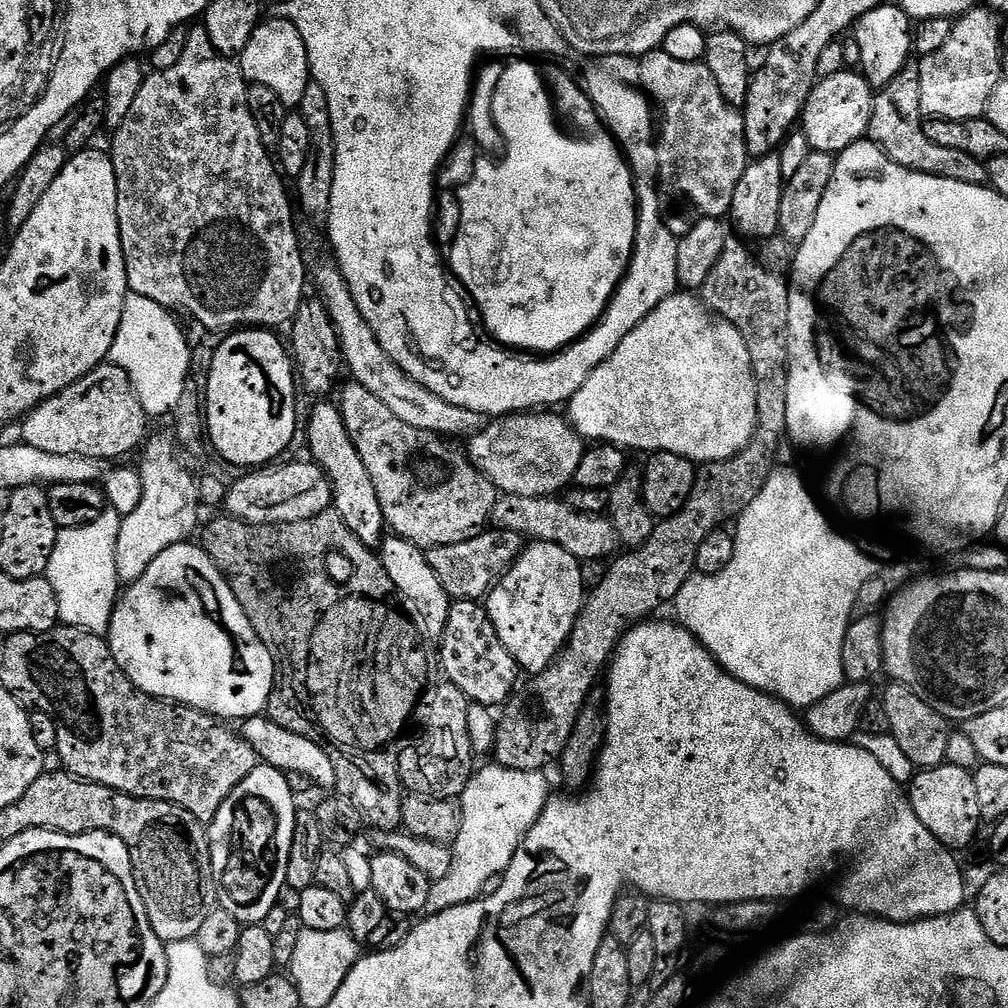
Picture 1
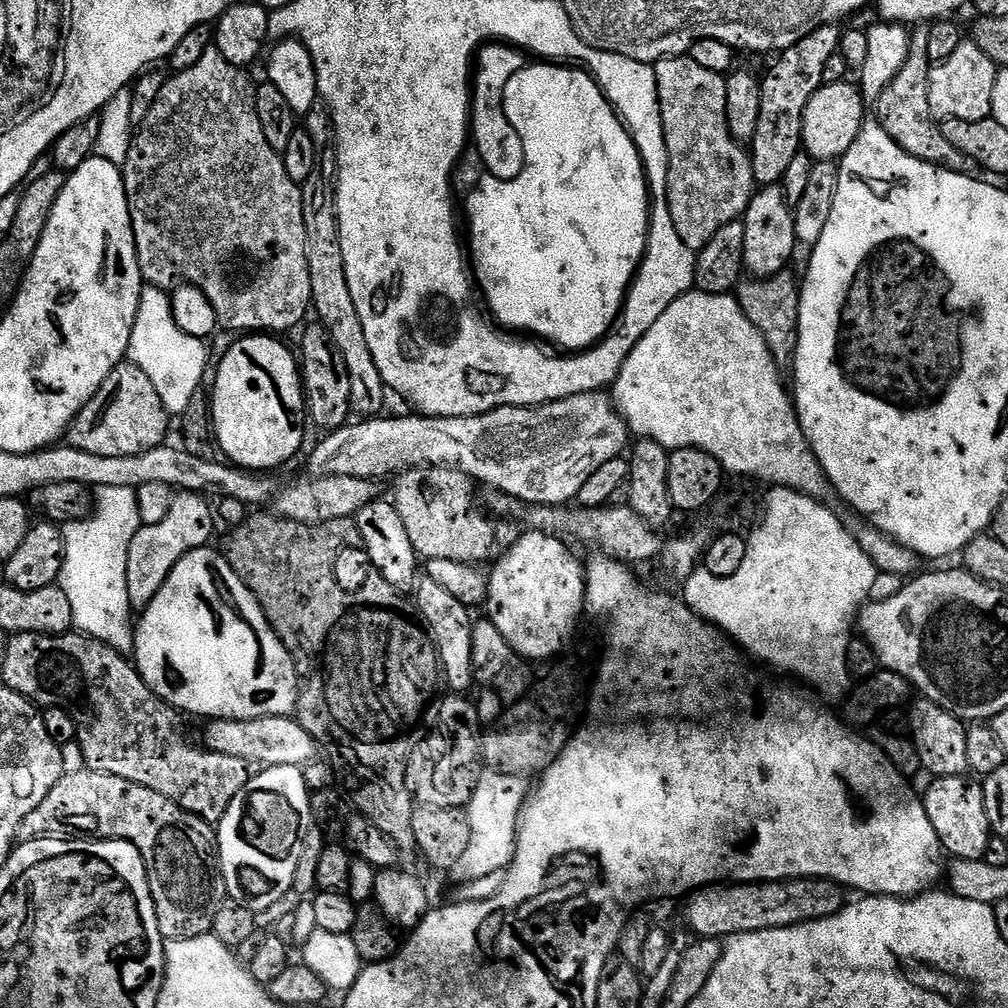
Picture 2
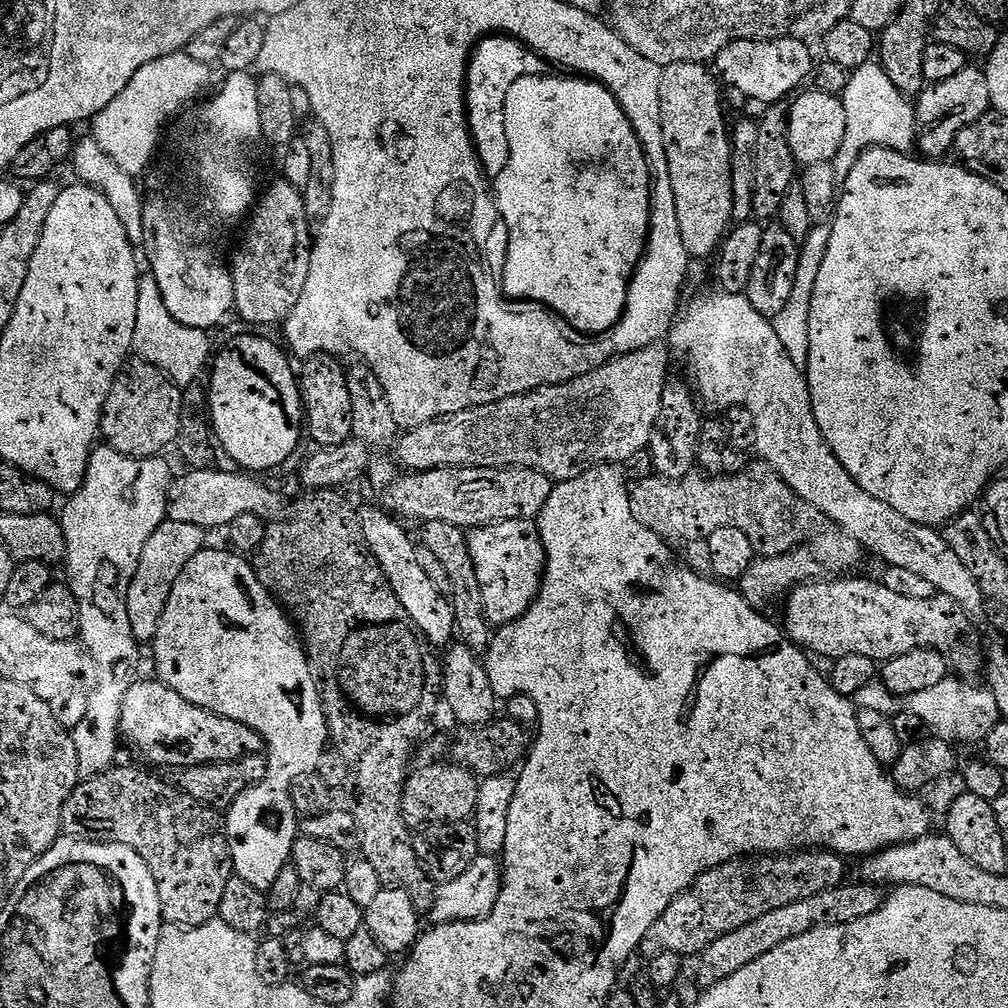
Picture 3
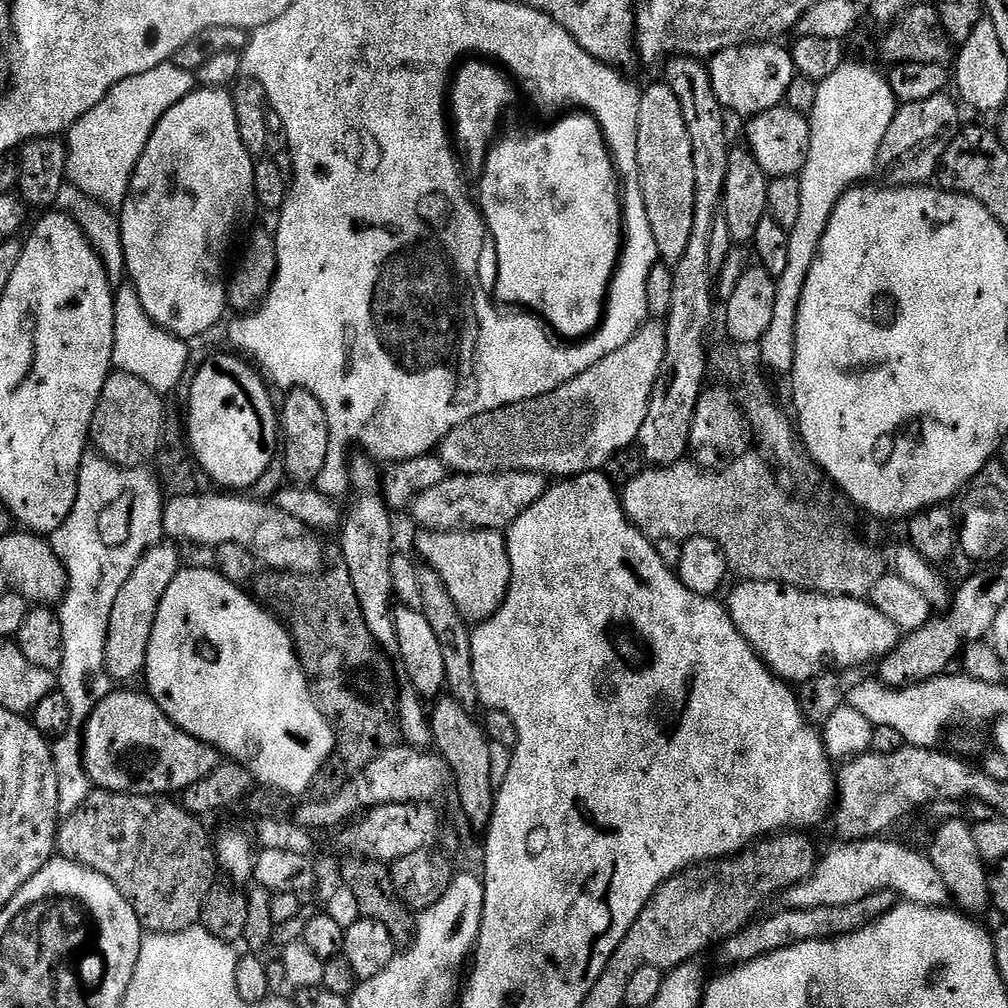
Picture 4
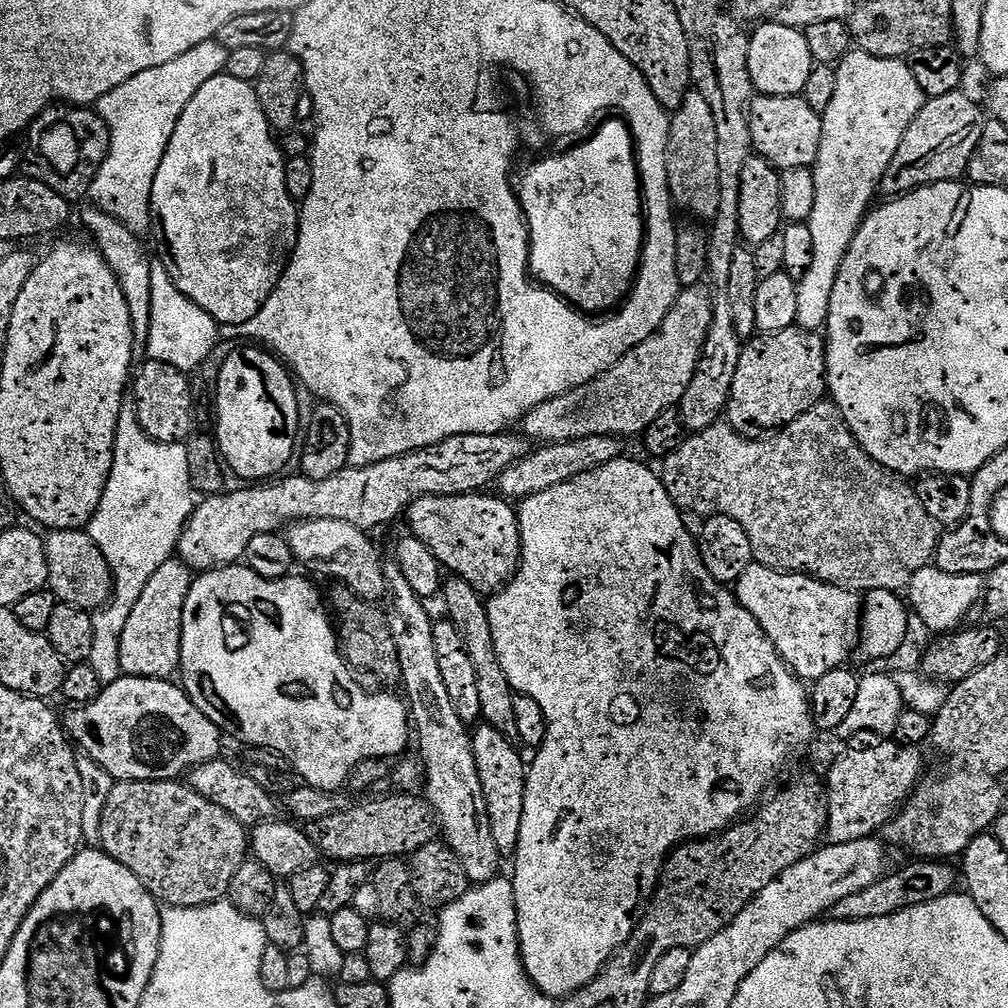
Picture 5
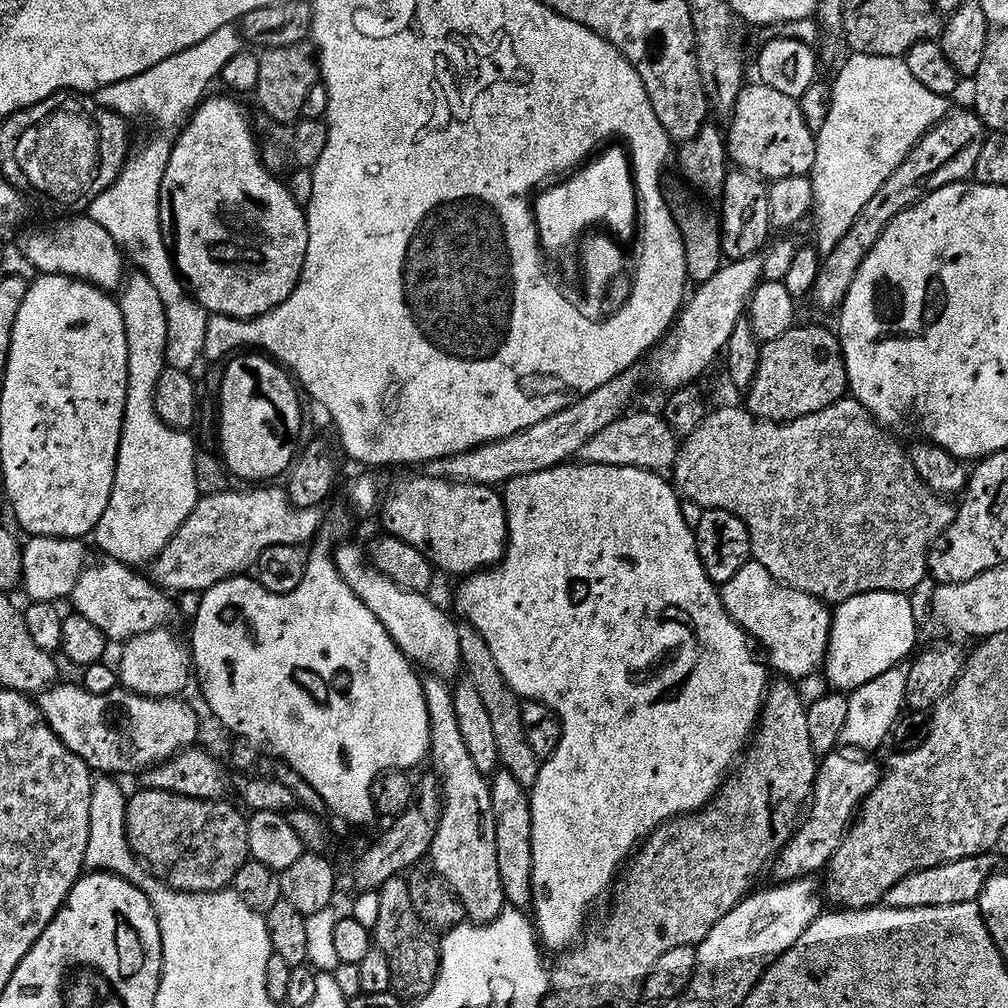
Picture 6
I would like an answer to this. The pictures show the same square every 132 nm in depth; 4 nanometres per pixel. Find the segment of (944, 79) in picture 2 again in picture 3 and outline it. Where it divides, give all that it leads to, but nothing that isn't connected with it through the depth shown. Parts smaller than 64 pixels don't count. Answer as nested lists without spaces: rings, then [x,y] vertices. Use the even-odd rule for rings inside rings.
[[[979,67],[963,68],[954,78],[947,82],[938,82],[925,87],[919,93],[914,104],[916,110],[916,143],[923,155],[928,158],[944,158],[947,152],[953,151],[956,135],[966,126],[970,126],[978,118],[982,118],[992,108],[990,86],[986,86],[986,78]]]

